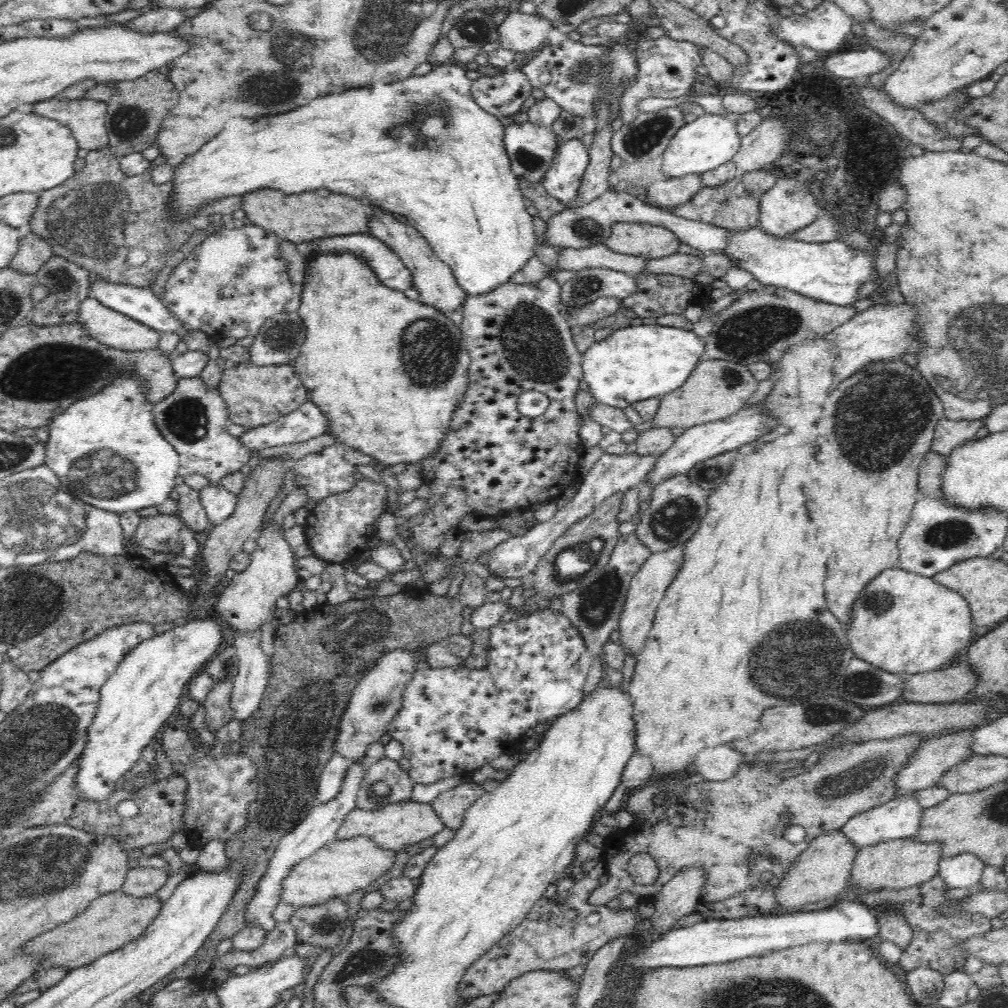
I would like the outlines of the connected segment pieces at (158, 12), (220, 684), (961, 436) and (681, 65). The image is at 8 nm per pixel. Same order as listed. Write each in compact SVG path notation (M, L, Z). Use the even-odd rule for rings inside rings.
M150 7L144 10L144 14L124 25L145 35L152 32L170 32L180 26L185 19L184 9Z
M230 677L215 681L210 694L203 702L206 710L205 722L212 734L216 734L216 730L235 716L231 705L233 688L234 680Z
M944 418L938 422L930 451L950 458L958 446L965 446L974 440L976 432L983 427L982 420L956 421Z
M667 36L656 40L639 40L635 48L638 71L636 80L630 82L620 98L619 117L626 125L630 116L634 116L634 100L644 100L655 96L656 98L678 98L693 94L692 86L698 81L704 82L696 72L696 66L701 64L702 48L687 41L673 40Z

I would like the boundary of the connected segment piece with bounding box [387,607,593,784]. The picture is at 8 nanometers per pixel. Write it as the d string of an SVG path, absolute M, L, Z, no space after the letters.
M546 607L530 613L529 616L520 614L516 620L510 620L508 622L500 621L497 626L490 627L489 631L490 660L486 668L467 669L464 667L450 667L436 669L426 668L426 666L424 666L424 668L420 668L412 673L412 678L410 678L405 686L401 709L390 721L387 733L390 734L392 739L397 740L403 746L403 757L408 758L408 762L411 764L408 773L414 782L432 784L443 778L463 774L466 770L476 770L495 758L498 758L498 756L502 756L502 754L514 756L514 754L520 753L520 746L523 745L526 738L526 730L534 728L537 724L540 724L540 722L551 722L556 717L574 710L584 698L583 688L589 670L592 667L593 655L587 649L586 643L582 635L580 635L580 631L570 622L570 619L564 616L563 612L553 612L549 607Z

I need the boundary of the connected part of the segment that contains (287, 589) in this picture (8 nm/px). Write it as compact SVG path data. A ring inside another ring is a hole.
M271 521L262 532L255 535L258 546L251 553L248 568L229 580L215 606L224 625L234 630L238 629L238 632L253 633L254 629L260 629L268 620L276 623L280 611L276 608L275 602L294 591L301 579L295 567L296 556L290 550L290 544L284 539L284 534L285 531L276 528Z

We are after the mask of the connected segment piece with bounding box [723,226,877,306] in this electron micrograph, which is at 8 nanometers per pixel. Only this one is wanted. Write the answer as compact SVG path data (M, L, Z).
M758 226L748 228L740 233L728 234L728 246L724 253L734 259L738 267L748 270L753 274L753 285L774 285L780 289L788 289L805 297L827 302L831 305L846 306L856 302L860 286L868 282L870 272L874 270L875 256L877 251L868 253L864 249L854 249L838 239L832 242L804 242L803 240L792 240L787 237L778 237L766 234Z

